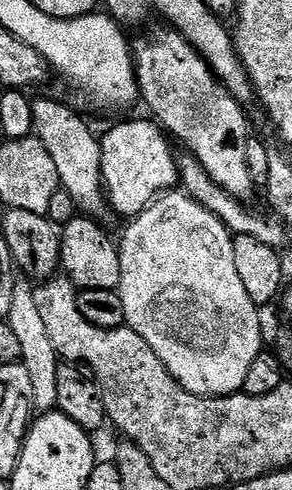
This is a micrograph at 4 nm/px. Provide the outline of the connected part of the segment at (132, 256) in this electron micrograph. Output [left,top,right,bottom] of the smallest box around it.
[117,191,265,397]

